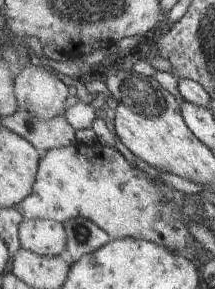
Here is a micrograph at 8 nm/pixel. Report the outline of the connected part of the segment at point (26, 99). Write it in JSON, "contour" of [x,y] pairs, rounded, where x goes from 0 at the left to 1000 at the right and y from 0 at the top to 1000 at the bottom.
{"contour":[[[153,211],[84,246],[74,332],[98,374],[233,415],[293,391],[321,301],[233,239]]]}

